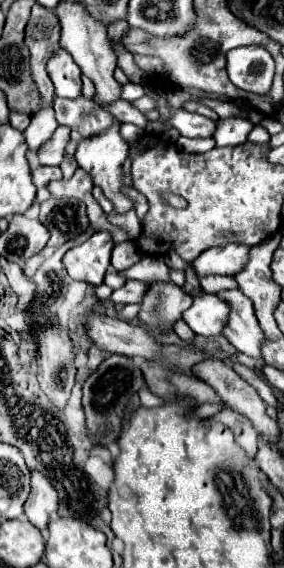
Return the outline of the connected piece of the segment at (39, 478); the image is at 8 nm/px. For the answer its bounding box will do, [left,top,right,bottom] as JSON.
[24,471,58,533]

